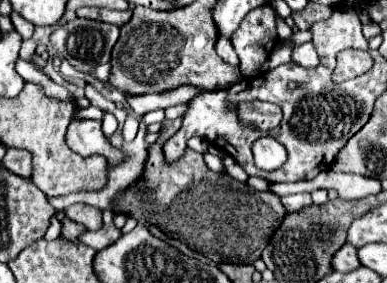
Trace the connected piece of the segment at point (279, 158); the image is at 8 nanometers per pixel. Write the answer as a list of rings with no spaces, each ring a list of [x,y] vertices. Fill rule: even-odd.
[[[270,136],[259,138],[252,147],[255,165],[265,171],[281,167],[288,159],[285,147]]]

